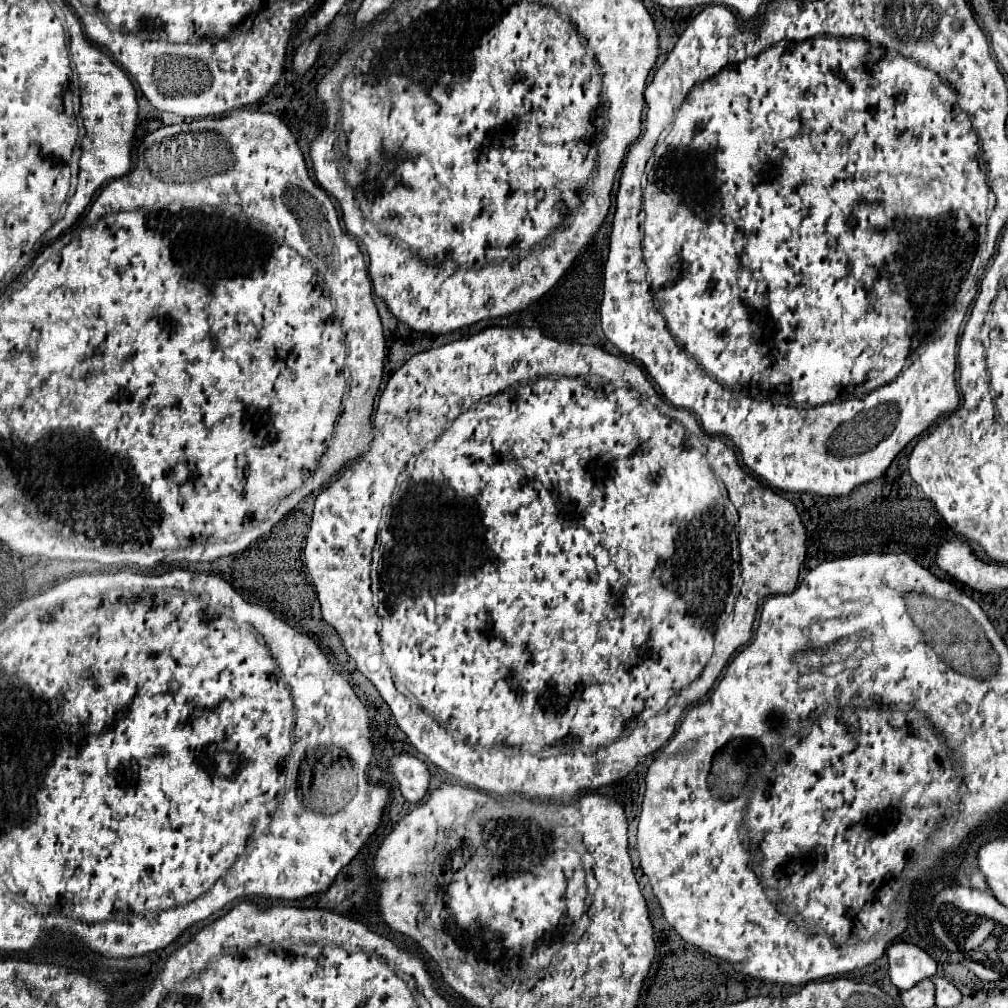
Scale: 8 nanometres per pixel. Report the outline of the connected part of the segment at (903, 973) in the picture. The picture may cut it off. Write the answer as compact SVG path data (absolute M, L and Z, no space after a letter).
M897 941L887 947L885 955L889 959L889 969L887 969L889 979L901 991L911 989L915 983L937 973L935 959L931 959L917 945Z

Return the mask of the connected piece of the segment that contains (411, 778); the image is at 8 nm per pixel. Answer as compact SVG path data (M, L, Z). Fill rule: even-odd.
M397 755L391 759L391 767L385 771L399 783L401 795L409 803L419 803L427 795L431 775L421 759L411 755Z

